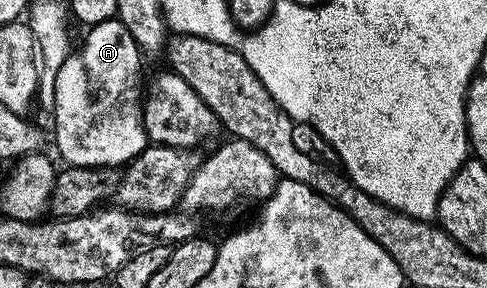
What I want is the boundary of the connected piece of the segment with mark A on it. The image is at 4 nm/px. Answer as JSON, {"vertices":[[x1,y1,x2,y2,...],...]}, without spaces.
{"vertices":[[118,17,90,28,83,48,68,55,56,75,53,147,72,167,119,167,149,145,143,128,143,59,129,29]]}

